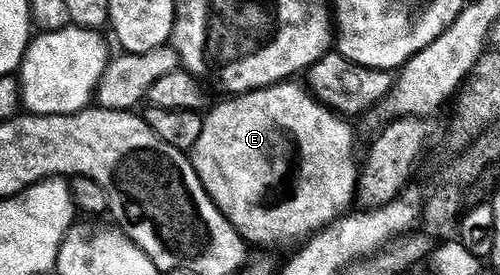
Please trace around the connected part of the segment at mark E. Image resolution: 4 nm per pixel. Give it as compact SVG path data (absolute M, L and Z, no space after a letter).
M287 80L275 82L273 86L266 86L263 90L252 90L249 94L227 97L227 102L220 103L210 115L207 113L202 123L202 135L197 144L197 154L199 154L198 158L196 154L196 165L202 175L204 188L210 194L210 199L226 213L227 220L237 228L238 233L247 243L253 245L254 242L258 246L274 242L297 243L292 232L302 232L304 240L309 239L310 235L306 230L309 230L312 236L318 234L331 222L337 222L355 205L360 162L359 159L354 159L354 130L346 123L349 121L343 115L332 110L325 102L318 101L303 83L302 86L298 80Z

